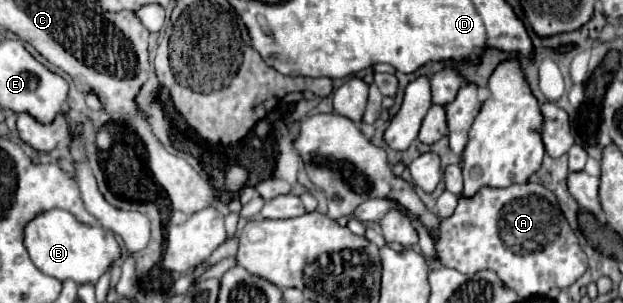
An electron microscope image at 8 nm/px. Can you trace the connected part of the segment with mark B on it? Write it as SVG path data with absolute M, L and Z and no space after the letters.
M52 209L38 215L26 225L24 233L26 233L24 243L30 253L30 259L40 271L60 281L72 279L76 285L84 283L96 285L98 279L110 269L110 265L122 257L122 249L114 233L102 229L100 225L88 227L62 209Z

